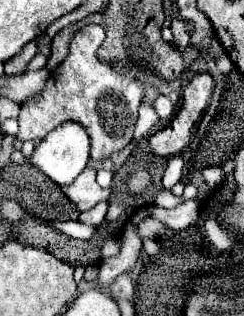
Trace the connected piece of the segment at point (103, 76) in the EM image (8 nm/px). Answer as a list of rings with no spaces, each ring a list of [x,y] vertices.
[[[97,24],[83,26],[73,36],[67,58],[49,74],[41,96],[21,104],[17,138],[39,142],[65,120],[75,120],[81,122],[89,132],[93,160],[109,158],[133,140],[133,126],[137,122],[139,104],[143,100],[143,84],[123,74],[119,68],[99,60],[97,50],[103,40],[105,30]]]

